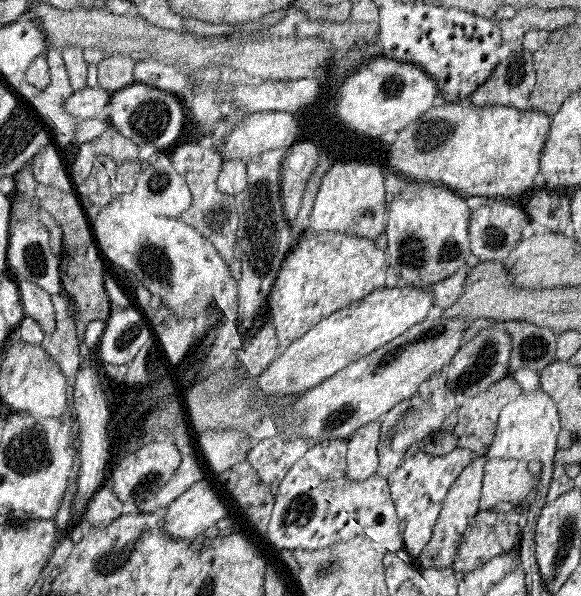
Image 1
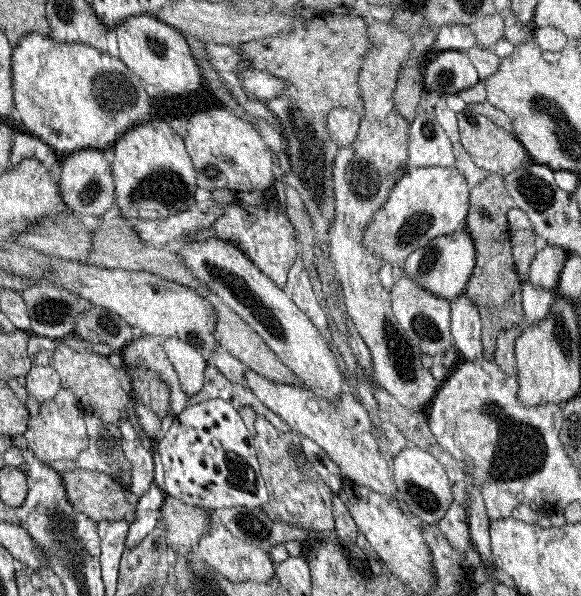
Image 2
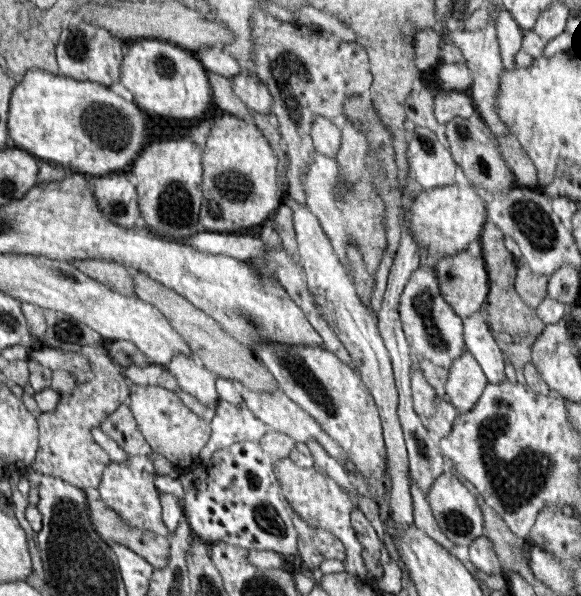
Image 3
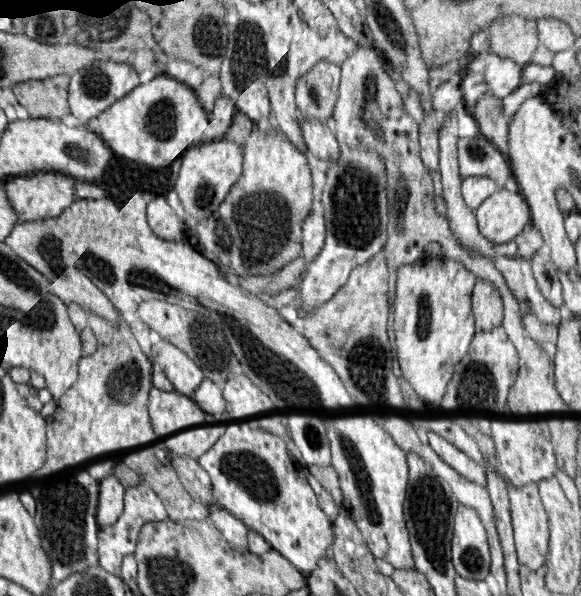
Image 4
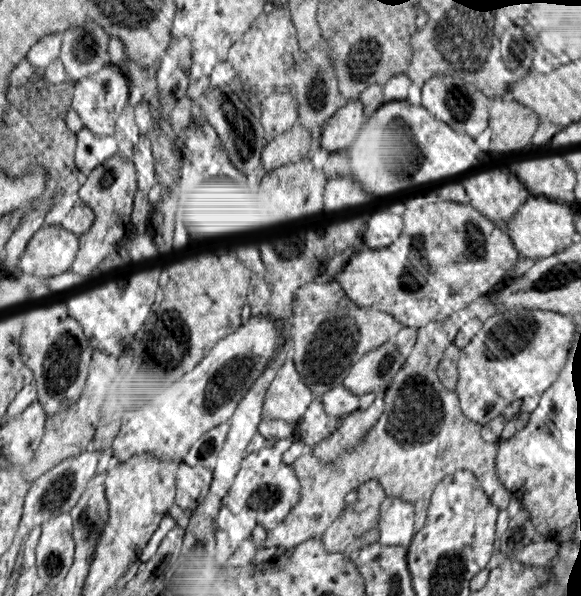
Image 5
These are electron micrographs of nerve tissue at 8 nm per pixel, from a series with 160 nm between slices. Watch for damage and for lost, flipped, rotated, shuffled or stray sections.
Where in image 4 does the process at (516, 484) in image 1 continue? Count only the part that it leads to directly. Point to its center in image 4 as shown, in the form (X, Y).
(102, 420)

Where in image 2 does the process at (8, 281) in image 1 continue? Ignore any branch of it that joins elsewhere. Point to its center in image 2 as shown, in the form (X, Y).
(577, 272)

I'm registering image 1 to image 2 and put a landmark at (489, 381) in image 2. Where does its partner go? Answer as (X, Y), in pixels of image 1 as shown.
(75, 378)

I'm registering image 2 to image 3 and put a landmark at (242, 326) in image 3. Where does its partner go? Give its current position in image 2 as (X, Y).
(236, 285)

